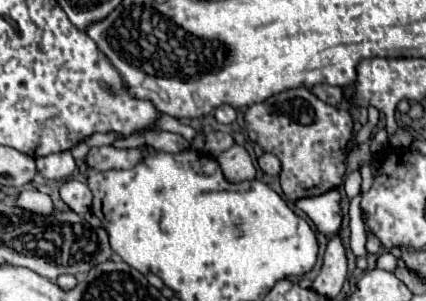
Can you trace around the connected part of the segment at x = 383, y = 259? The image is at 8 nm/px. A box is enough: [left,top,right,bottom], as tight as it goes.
[376,251,396,271]

